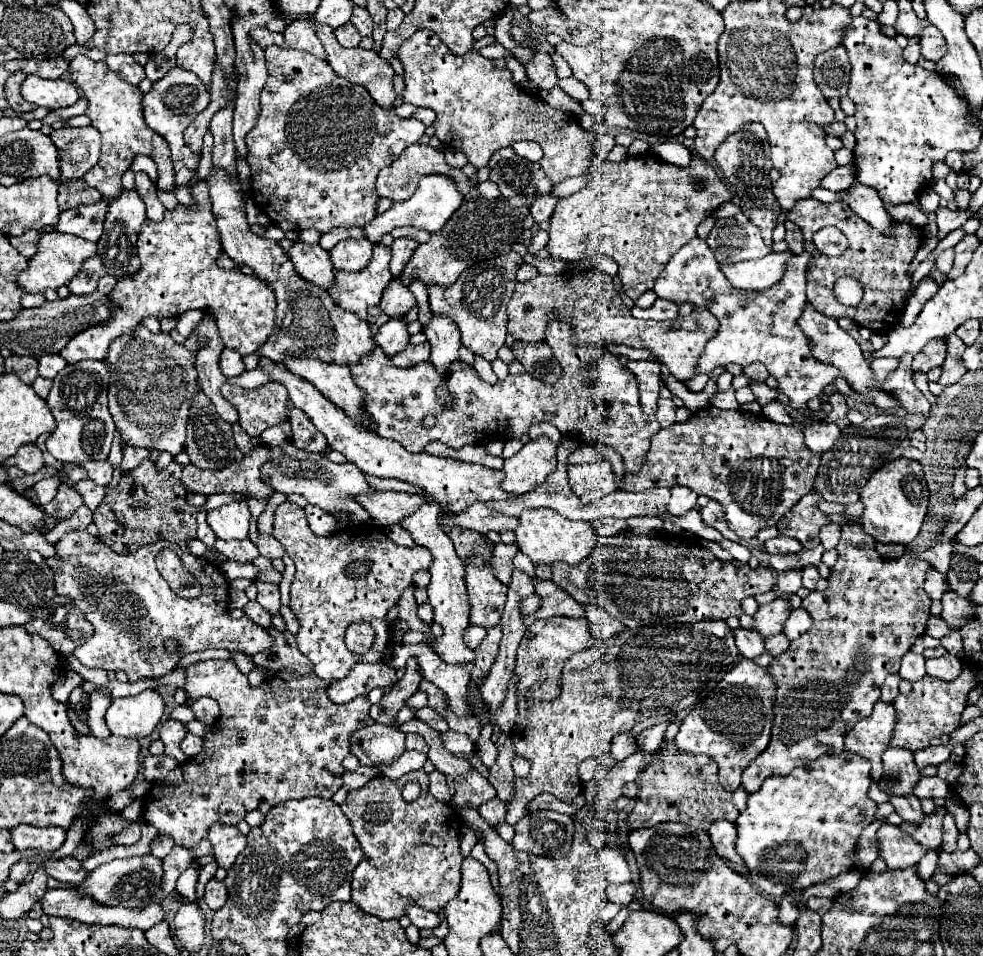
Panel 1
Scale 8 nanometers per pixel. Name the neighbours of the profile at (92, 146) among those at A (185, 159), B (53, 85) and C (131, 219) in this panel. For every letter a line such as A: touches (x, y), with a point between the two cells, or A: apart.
A: apart
B: apart
C: apart

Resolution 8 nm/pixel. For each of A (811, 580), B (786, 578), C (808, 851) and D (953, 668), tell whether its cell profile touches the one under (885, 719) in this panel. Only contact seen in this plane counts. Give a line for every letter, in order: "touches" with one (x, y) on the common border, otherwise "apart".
A: apart
B: apart
C: touches (864, 758)
D: apart

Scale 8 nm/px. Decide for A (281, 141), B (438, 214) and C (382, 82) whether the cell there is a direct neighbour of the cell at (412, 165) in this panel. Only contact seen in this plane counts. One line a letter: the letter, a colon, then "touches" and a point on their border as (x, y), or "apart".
A: touches (389, 166)
B: touches (433, 174)
C: apart

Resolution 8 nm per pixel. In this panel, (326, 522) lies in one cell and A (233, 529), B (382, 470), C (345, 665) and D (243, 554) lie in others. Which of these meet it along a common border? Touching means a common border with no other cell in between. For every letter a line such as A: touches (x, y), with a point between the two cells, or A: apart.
A: apart
B: apart
C: touches (312, 529)
D: apart

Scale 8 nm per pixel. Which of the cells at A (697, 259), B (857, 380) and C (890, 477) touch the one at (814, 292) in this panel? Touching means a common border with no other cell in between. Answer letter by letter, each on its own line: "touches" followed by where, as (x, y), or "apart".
A: touches (806, 273)
B: touches (821, 311)
C: apart

